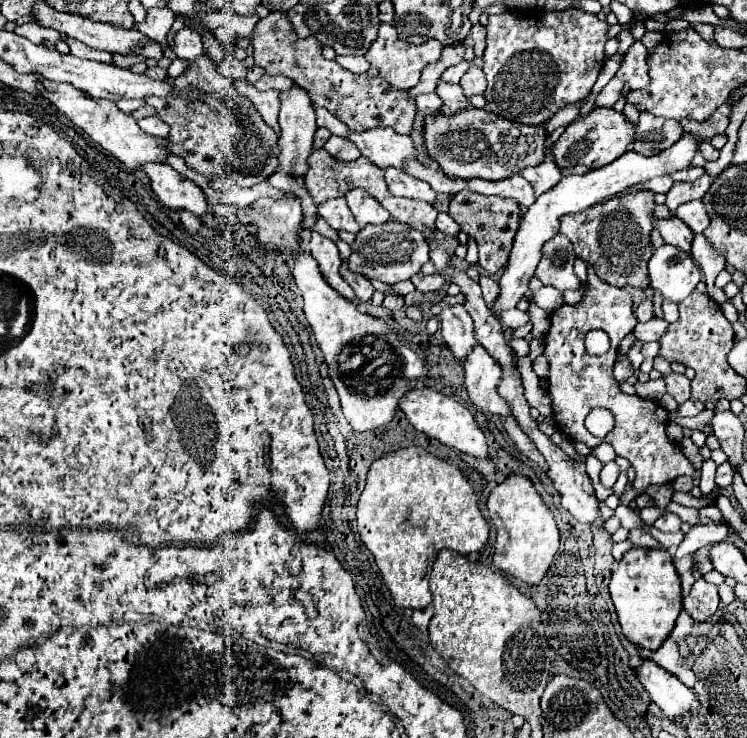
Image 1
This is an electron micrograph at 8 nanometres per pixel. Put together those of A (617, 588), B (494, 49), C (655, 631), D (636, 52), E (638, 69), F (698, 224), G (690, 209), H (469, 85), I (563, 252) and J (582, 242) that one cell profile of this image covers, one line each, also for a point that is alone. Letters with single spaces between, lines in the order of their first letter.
A C
B
D E
F G
H
I
J

